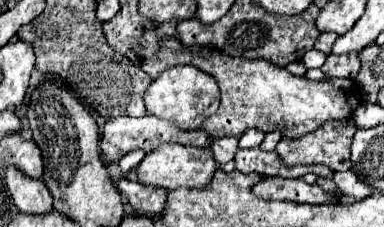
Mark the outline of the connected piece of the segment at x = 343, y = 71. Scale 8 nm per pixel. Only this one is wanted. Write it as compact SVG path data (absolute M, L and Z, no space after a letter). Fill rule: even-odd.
M330 54L321 70L328 76L354 79L361 67L358 54ZM354 66L354 68L352 68Z

